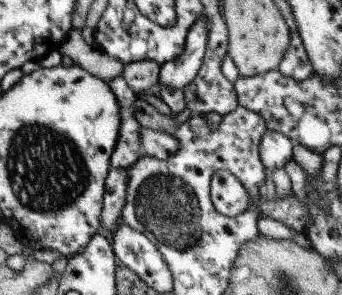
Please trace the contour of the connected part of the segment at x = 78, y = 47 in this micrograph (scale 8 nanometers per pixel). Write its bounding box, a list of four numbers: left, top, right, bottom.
[59,29,123,82]

